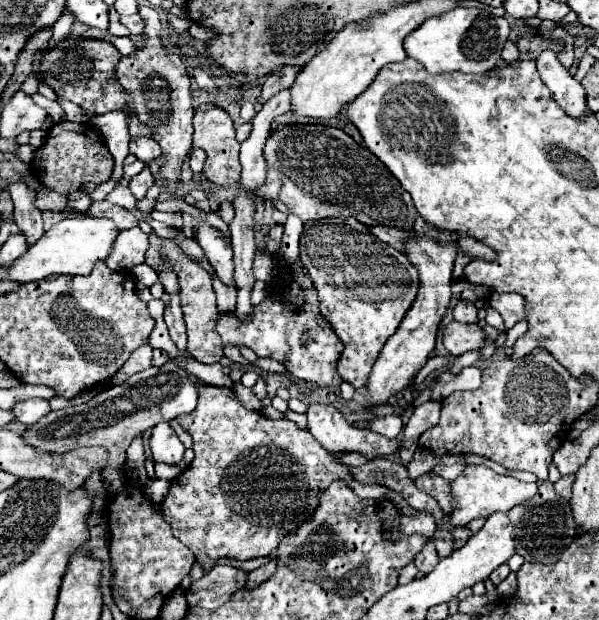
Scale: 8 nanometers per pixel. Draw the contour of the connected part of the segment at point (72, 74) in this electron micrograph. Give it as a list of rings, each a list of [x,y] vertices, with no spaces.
[[[74,35],[66,37],[62,43],[76,43],[76,45],[70,45],[68,49],[64,49],[62,45],[52,51],[46,51],[42,55],[42,71],[40,71],[42,79],[56,91],[56,95],[76,103],[90,115],[94,113],[102,115],[114,109],[122,109],[128,113],[130,97],[124,93],[124,89],[120,89],[120,83],[116,83],[114,79],[114,69],[122,57],[118,49],[102,39],[80,39]]]

